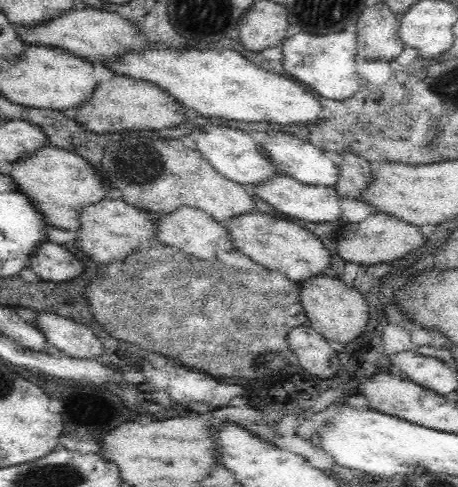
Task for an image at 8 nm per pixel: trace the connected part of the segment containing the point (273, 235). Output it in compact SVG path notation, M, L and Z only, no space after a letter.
M256 211L239 215L225 226L235 248L268 270L286 273L287 278L300 287L311 277L324 275L331 266L333 254L321 244L321 239L286 217L282 219Z

